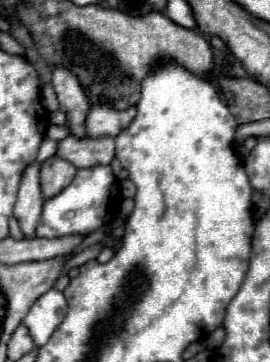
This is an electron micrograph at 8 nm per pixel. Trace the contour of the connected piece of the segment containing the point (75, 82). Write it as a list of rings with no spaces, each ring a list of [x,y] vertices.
[[[55,65],[51,85],[59,99],[59,111],[65,111],[67,115],[67,125],[71,127],[71,133],[85,135],[85,115],[91,103],[79,79],[67,67]]]

